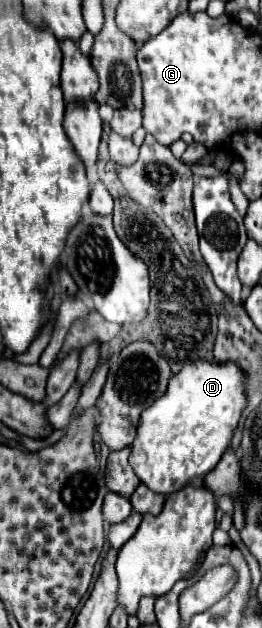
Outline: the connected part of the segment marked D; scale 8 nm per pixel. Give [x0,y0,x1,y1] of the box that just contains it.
[130,361,246,495]

